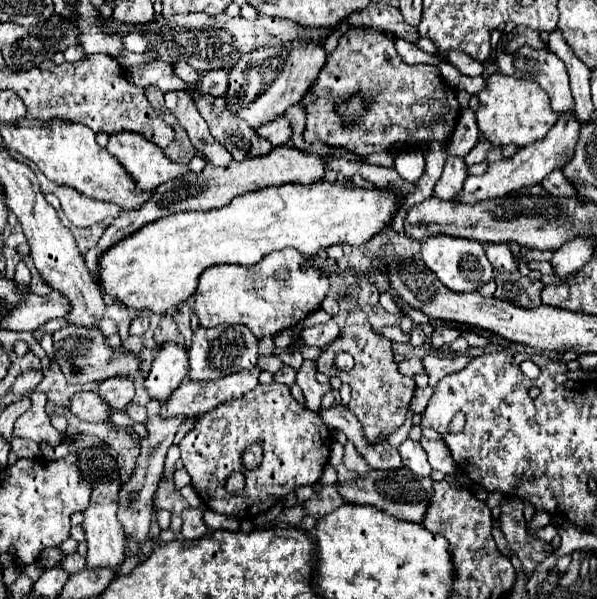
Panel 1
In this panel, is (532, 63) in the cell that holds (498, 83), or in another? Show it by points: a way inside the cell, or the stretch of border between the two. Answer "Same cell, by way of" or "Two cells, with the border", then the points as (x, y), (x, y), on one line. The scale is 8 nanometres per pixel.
Two cells, with the border (496, 71), (499, 71), (501, 74), (514, 76), (515, 78), (524, 78), (537, 82), (549, 95), (551, 108), (560, 115)

